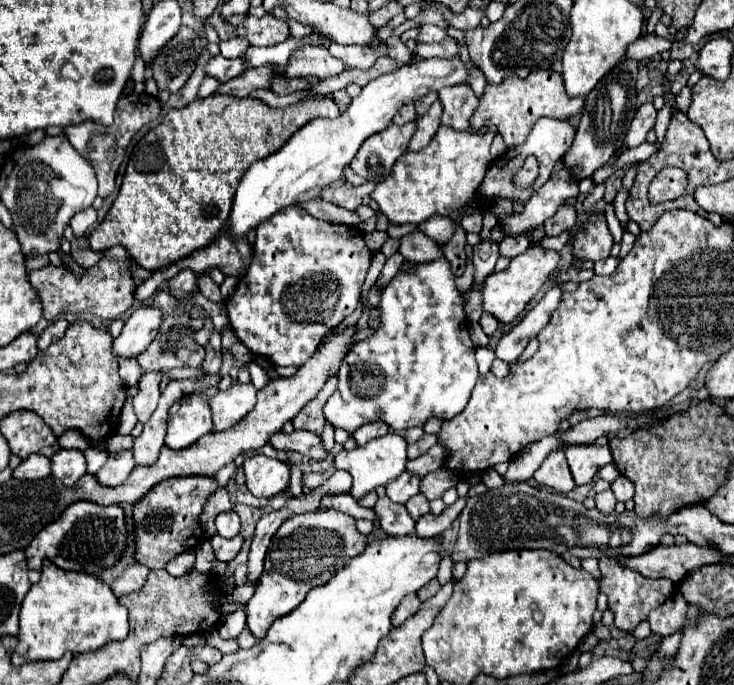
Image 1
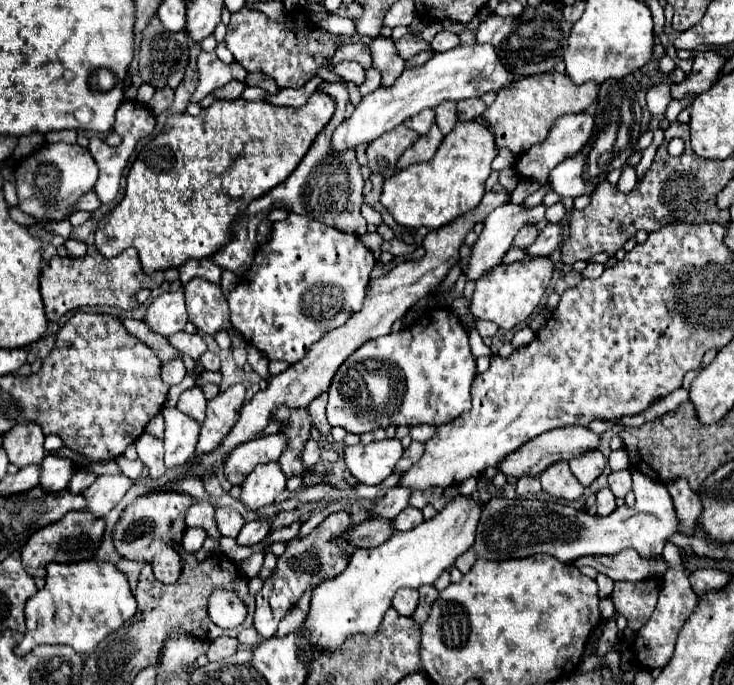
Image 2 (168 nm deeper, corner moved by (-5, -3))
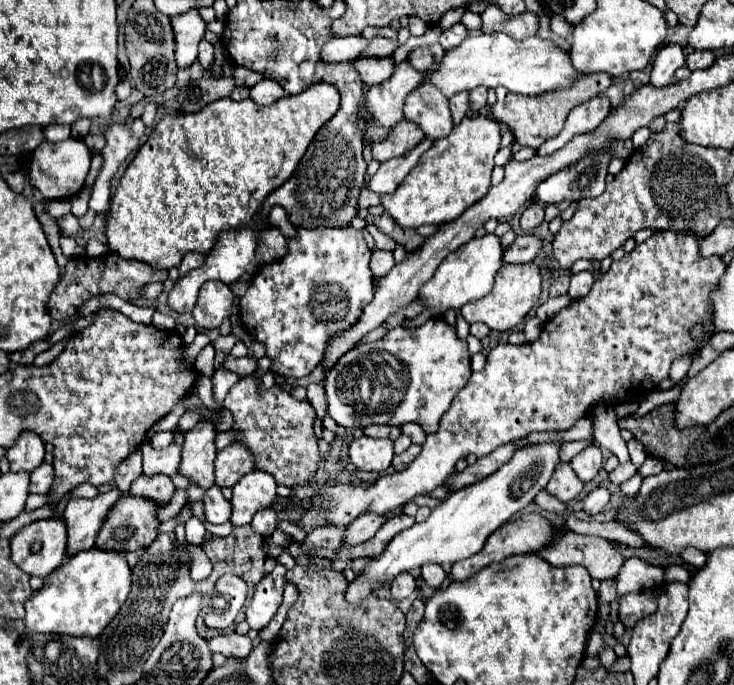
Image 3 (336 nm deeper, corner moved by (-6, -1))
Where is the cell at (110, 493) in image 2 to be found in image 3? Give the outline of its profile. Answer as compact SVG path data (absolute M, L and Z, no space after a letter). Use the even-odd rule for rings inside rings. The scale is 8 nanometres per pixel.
M118 489L100 493L96 499L78 499L72 497L62 513L64 523L68 525L68 557L76 555L82 549L92 549L96 535L112 509L120 499Z

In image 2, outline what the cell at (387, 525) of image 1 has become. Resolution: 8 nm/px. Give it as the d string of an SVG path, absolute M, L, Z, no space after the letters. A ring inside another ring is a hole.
M371 517L347 531L347 541L357 547L377 547L395 533L391 519Z

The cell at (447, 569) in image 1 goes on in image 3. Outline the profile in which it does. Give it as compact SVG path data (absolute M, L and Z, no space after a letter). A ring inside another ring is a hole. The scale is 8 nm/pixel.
M426 563L426 565L422 565L422 579L424 579L430 587L438 589L438 587L442 585L442 581L446 579L446 573L444 573L444 569L442 569L440 565L436 565L436 563Z

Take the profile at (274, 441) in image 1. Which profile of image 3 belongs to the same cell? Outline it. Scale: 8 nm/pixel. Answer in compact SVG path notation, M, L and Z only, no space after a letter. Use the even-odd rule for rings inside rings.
M230 443L224 451L216 455L216 461L214 461L216 481L214 483L218 487L234 487L234 483L252 469L254 469L252 453L242 443Z

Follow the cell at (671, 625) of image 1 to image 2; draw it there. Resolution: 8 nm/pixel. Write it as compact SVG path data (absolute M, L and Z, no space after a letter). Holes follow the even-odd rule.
M665 543L665 549L663 549L663 559L671 565L667 569L667 573L663 575L661 579L661 593L659 593L659 603L651 615L651 619L643 625L643 629L639 629L637 633L637 639L635 639L635 657L639 659L641 665L649 667L649 669L655 669L655 667L665 667L667 661L671 659L673 655L673 647L675 647L675 641L677 641L677 633L679 629L687 623L687 619L691 617L691 613L695 611L697 607L697 601L699 597L691 591L691 585L689 585L689 579L687 579L687 571L683 567L683 561L681 561L681 549L673 543Z

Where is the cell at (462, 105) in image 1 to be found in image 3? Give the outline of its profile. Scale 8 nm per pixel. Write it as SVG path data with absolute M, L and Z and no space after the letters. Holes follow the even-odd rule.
M476 87L470 91L470 109L474 113L480 113L486 109L486 95L488 95L488 89L484 87Z

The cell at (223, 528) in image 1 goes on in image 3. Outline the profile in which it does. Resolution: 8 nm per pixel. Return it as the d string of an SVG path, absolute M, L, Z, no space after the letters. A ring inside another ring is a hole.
M216 485L204 493L202 503L204 503L204 515L208 523L226 523L232 515L230 501L224 499L224 495L220 493L220 487Z

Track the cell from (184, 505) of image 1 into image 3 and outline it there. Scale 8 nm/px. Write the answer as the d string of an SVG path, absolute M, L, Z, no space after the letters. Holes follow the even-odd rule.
M122 495L120 501L116 503L114 509L110 509L110 513L104 519L104 525L98 531L96 537L96 547L102 551L118 551L118 553L128 553L128 551L136 551L140 547L148 547L154 537L156 537L156 503L134 497L134 495Z

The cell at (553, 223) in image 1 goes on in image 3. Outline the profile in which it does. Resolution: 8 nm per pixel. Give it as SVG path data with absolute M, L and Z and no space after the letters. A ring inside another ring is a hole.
M520 235L510 247L504 249L504 263L530 263L540 253L540 239L532 235Z

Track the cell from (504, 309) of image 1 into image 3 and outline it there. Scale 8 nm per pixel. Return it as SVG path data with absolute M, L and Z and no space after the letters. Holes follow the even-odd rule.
M534 263L502 265L500 273L496 273L492 293L488 293L486 297L482 297L474 303L464 305L460 309L460 313L468 323L480 321L480 323L488 325L490 329L508 331L508 329L514 329L528 315L528 311L538 303L540 289L542 289L542 277L540 277L540 269Z

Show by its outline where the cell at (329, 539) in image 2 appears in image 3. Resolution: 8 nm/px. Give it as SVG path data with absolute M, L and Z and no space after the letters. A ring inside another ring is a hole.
M276 565L272 573L268 573L256 587L250 605L246 607L246 621L250 629L260 631L270 623L270 619L276 615L280 603L282 603L282 593L286 587L286 567Z

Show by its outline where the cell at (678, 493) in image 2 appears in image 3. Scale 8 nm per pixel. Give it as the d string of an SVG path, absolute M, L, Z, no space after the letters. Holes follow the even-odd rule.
M684 549L684 551L680 553L680 557L684 559L684 563L688 563L688 565L692 565L692 567L696 567L696 569L700 569L700 567L706 563L706 553L696 551L696 549Z

